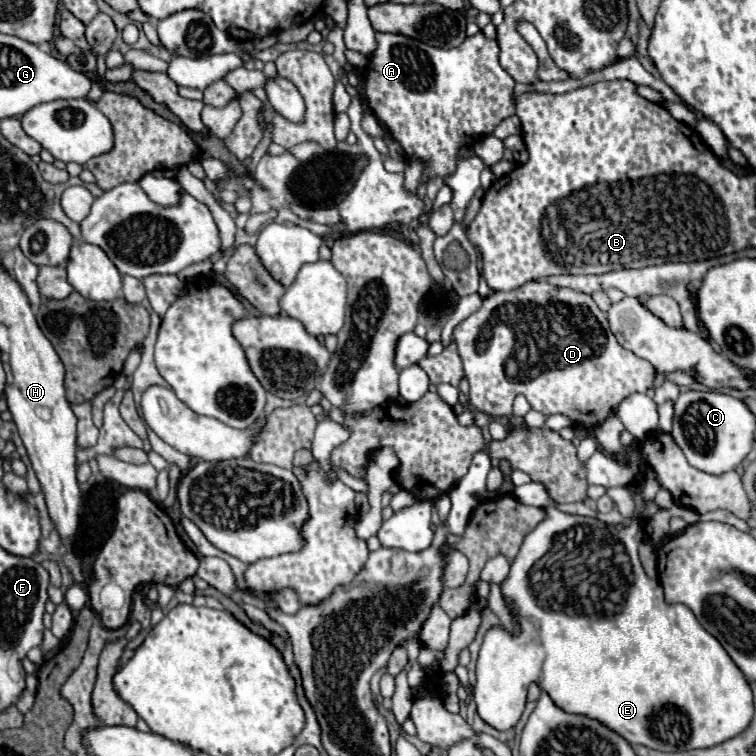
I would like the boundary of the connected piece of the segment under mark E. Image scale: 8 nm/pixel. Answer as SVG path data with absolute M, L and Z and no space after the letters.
M548 506L546 512L548 512L548 518L544 522L540 522L536 526L536 530L530 532L524 538L524 544L522 544L516 560L510 566L510 576L502 584L502 594L512 600L512 606L514 606L516 616L520 620L522 632L516 634L516 636L510 636L508 632L500 630L500 628L492 628L486 634L484 644L480 648L480 656L478 656L478 662L476 662L476 688L474 688L474 702L476 702L476 708L478 708L478 716L486 724L490 724L492 728L496 728L500 732L512 730L518 724L520 716L522 716L522 710L524 710L524 704L526 704L526 692L528 692L530 682L538 682L538 686L542 690L546 690L550 694L550 698L562 710L594 718L598 722L606 724L610 730L614 730L620 736L624 736L630 744L644 744L644 746L660 750L660 752L712 748L716 744L722 744L722 742L742 734L750 726L750 722L754 718L752 688L750 688L748 680L744 678L744 674L740 672L740 668L736 668L736 664L732 662L728 652L722 648L722 644L698 624L698 620L692 614L692 610L688 606L684 606L684 604L672 604L670 606L664 600L662 586L658 582L650 580L644 574L642 564L638 560L638 546L642 542L642 526L640 526L640 522L636 520L628 528L618 530L616 526L606 526L604 522L600 522L596 518L564 514L564 512L556 510L554 506Z

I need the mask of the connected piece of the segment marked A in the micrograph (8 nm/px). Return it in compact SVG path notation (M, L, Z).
M376 32L376 44L378 46L366 66L366 104L382 120L390 136L402 146L404 154L410 160L418 160L424 164L420 184L428 184L428 180L436 176L446 178L454 174L460 148L492 134L504 118L514 114L512 90L516 82L498 62L496 40L488 40L482 32L478 32L476 36L468 36L458 48L450 50L434 48L420 40L386 32Z

